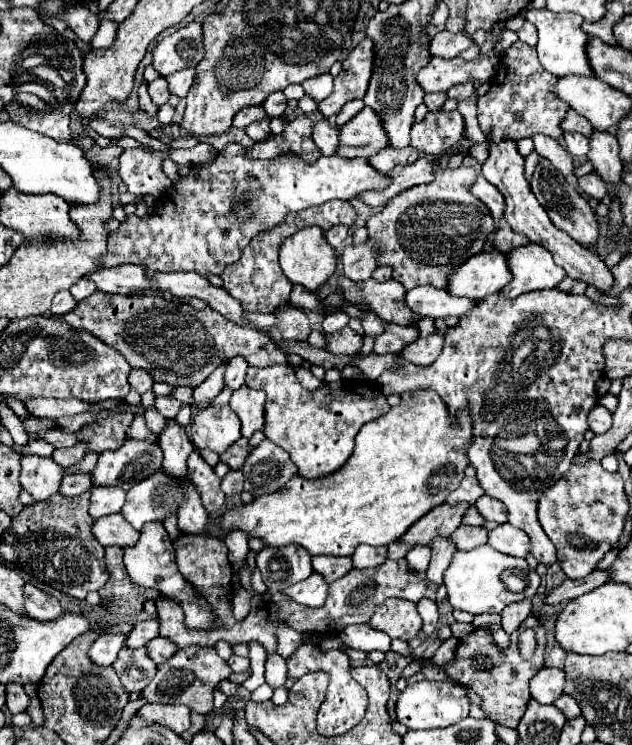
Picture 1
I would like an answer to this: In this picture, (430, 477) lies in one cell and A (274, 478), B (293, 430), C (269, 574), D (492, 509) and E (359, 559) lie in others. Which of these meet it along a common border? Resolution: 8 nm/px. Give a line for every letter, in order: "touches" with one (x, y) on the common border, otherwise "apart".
A: touches (277, 490)
B: touches (349, 456)
C: touches (291, 544)
D: apart
E: touches (367, 544)

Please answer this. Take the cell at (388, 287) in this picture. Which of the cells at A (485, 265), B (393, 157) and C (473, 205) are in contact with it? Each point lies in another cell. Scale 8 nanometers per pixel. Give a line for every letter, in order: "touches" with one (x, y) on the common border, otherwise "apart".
A: apart
B: apart
C: touches (399, 282)

